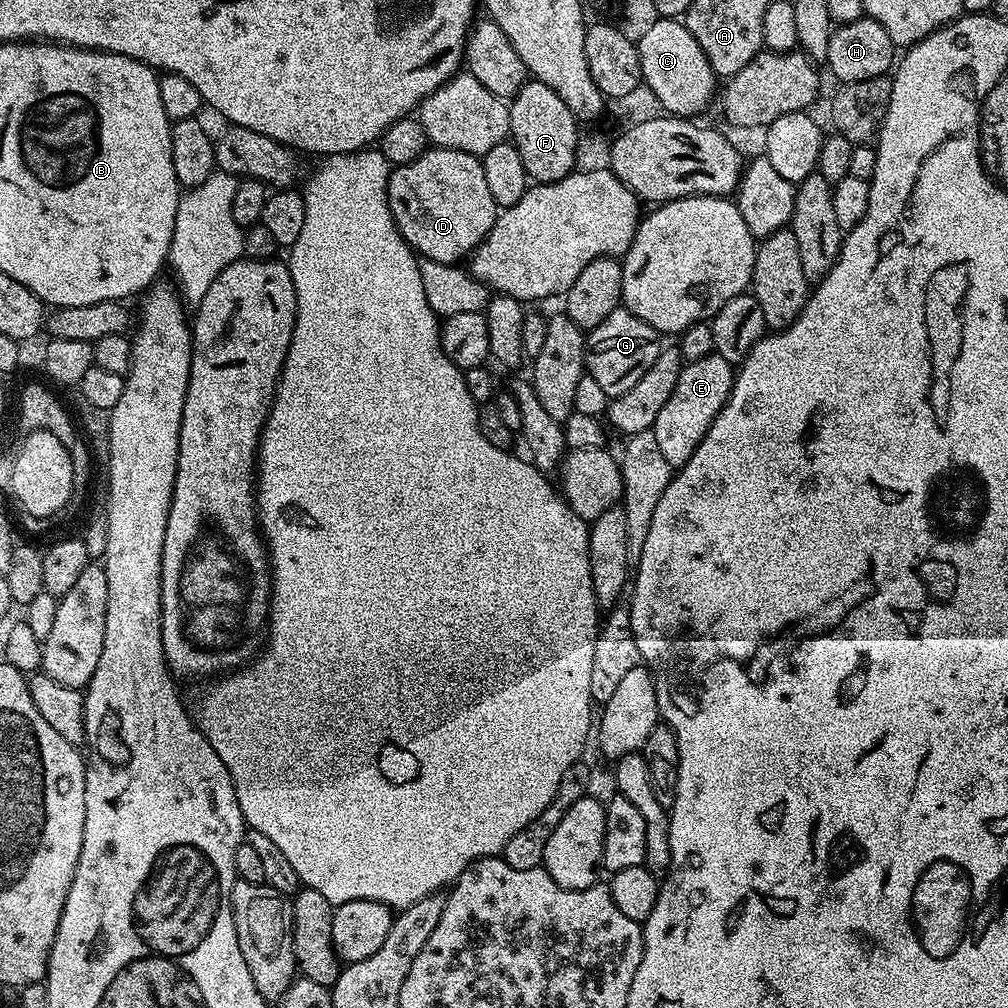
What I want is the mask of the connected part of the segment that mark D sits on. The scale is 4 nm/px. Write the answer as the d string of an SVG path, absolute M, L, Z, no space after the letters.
M435 146L414 158L414 162L397 164L389 171L388 205L413 252L449 265L459 265L471 257L490 234L498 215L498 205L486 186L481 157Z

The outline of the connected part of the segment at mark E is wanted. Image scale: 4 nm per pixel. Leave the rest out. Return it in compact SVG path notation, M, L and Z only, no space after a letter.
M715 354L687 361L681 367L674 394L670 394L666 406L662 406L651 427L663 457L673 469L683 468L684 463L694 454L698 442L702 442L702 438L710 430L714 418L724 409L724 403L732 392L733 379L734 366L726 362L726 358Z

